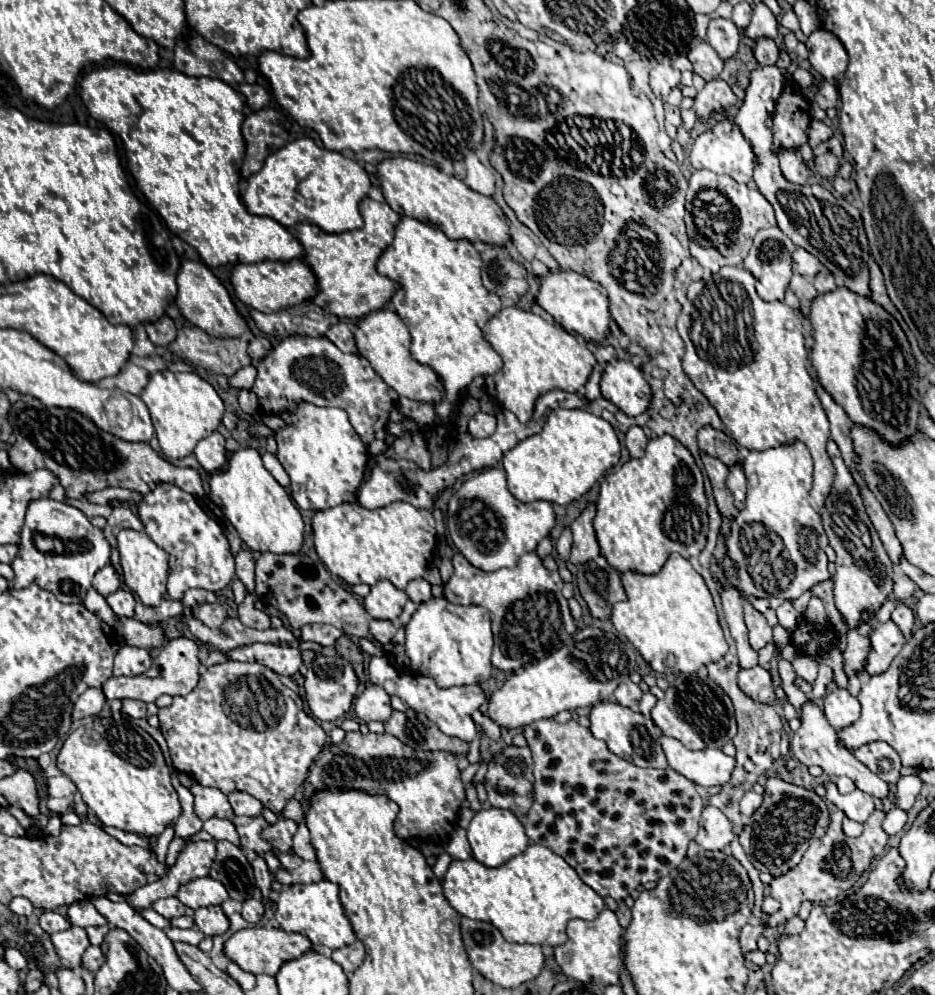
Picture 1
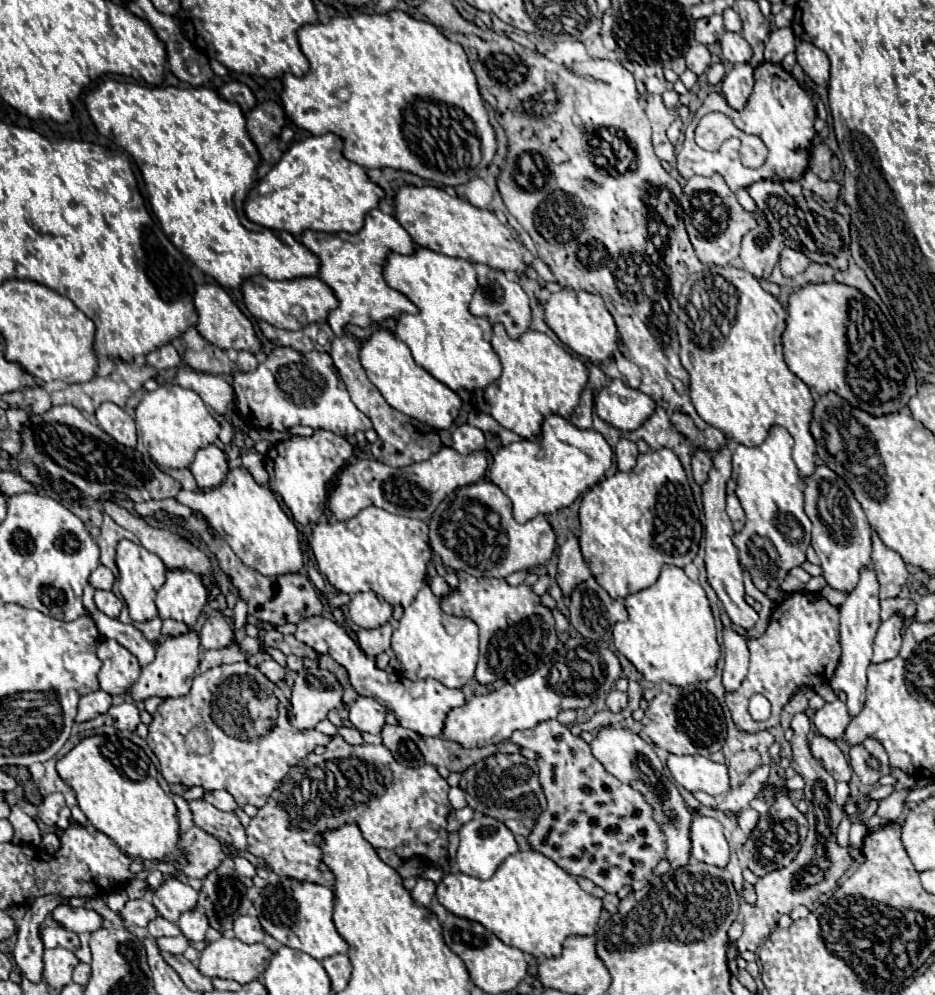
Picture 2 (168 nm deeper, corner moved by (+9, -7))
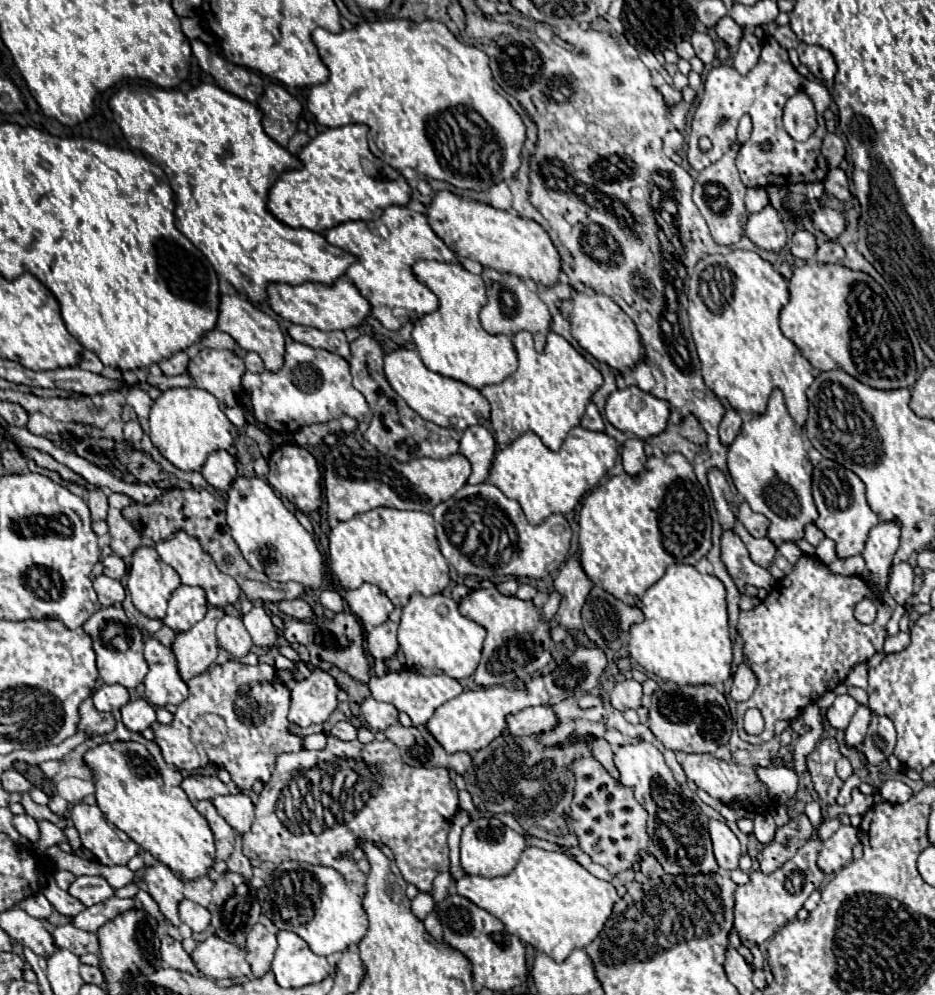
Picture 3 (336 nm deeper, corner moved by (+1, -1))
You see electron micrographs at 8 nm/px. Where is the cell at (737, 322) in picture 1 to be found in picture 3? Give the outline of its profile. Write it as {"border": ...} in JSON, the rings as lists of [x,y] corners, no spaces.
{"border":[[[729,251],[727,255],[705,255],[695,265],[695,271],[689,281],[689,321],[693,339],[699,351],[699,359],[703,365],[703,379],[713,389],[713,393],[721,399],[725,397],[729,405],[737,411],[749,413],[765,413],[767,399],[775,387],[779,387],[785,395],[787,409],[791,417],[803,425],[807,419],[807,397],[805,391],[813,383],[811,365],[803,357],[801,349],[793,341],[789,341],[779,329],[779,311],[789,301],[787,281],[783,275],[765,261],[755,251]]]}

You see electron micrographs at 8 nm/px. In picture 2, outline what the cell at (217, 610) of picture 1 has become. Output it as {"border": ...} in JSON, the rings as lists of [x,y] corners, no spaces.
{"border":[[[215,611],[215,615],[209,615],[203,621],[199,639],[205,649],[221,649],[233,641],[233,631],[221,611]]]}

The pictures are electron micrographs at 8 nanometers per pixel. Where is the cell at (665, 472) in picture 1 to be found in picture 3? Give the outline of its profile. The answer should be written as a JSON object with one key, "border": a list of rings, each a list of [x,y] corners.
{"border":[[[681,453],[663,457],[649,457],[645,469],[631,477],[627,473],[611,477],[605,485],[593,489],[579,513],[579,563],[593,585],[635,607],[643,593],[657,583],[665,569],[673,563],[695,565],[709,553],[711,543],[711,515],[709,501],[701,483],[697,481],[691,463]]]}

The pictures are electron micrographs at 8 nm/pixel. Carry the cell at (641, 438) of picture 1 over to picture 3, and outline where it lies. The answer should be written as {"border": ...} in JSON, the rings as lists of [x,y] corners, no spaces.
{"border":[[[629,437],[623,445],[621,457],[623,457],[625,473],[627,475],[637,475],[645,467],[645,461],[647,461],[645,451],[643,451],[643,441],[637,439],[637,437]]]}

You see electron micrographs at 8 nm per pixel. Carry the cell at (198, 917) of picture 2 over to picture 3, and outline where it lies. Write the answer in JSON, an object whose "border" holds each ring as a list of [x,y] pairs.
{"border":[[[183,899],[181,905],[179,905],[179,917],[193,931],[205,931],[209,927],[211,913],[205,907],[201,907],[201,905],[197,905],[197,903],[189,901],[189,899]]]}

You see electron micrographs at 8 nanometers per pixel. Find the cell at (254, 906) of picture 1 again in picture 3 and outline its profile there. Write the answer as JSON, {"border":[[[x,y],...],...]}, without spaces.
{"border":[[[257,923],[249,935],[247,935],[247,945],[245,945],[245,959],[251,965],[251,975],[253,977],[263,977],[273,961],[277,949],[277,939],[273,933],[269,933],[261,923]]]}

